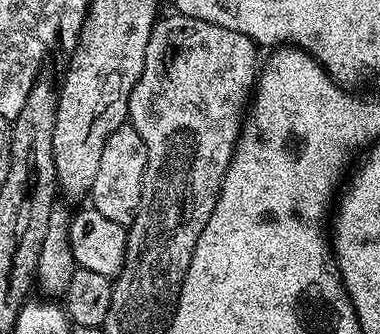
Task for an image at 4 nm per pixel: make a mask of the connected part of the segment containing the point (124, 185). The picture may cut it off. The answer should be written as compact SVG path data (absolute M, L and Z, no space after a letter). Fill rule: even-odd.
M125 123L110 135L110 139L106 139L106 147L102 147L102 159L98 159L98 175L94 175L90 194L91 208L106 215L106 219L114 219L114 223L125 227L131 225L140 206L145 167L146 147L138 131L134 131L131 124Z

